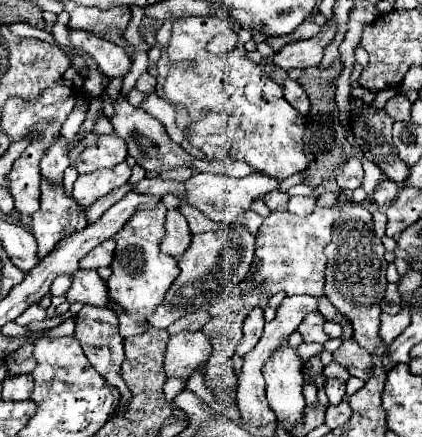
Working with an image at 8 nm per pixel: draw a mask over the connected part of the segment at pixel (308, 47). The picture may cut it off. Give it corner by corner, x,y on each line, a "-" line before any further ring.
331,19
327,25
321,27
321,31
315,37
291,43
291,45
283,47
279,53
275,53
273,63
285,71
293,69
293,67
299,67
299,69
317,67
323,59
325,47
335,39
335,33
337,33
335,21

